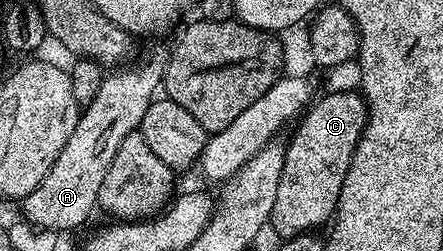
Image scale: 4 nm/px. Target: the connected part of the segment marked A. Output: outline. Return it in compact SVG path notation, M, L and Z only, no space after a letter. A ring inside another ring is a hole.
M165 50L154 51L135 67L122 65L107 74L110 76L99 85L90 104L81 108L76 129L72 129L68 145L60 149L60 157L56 157L52 169L48 169L48 177L21 200L20 207L26 214L27 224L53 233L70 231L80 226L93 213L94 207L96 211L100 185L104 185L108 165L112 165L120 141L141 128L148 105L154 102L163 86L167 58Z

